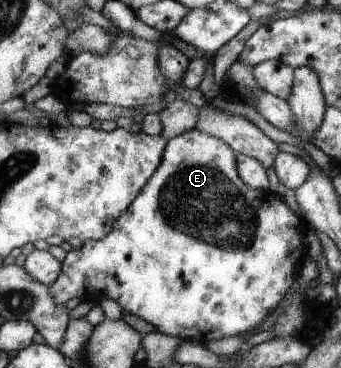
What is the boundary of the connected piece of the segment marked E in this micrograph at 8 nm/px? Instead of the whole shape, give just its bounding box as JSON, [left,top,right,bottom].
[48,128,307,344]

